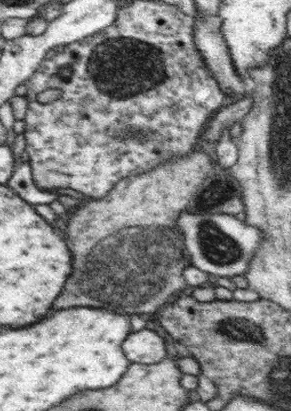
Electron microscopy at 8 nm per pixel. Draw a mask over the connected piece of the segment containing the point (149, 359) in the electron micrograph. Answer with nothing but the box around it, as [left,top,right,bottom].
[122,328,167,365]

